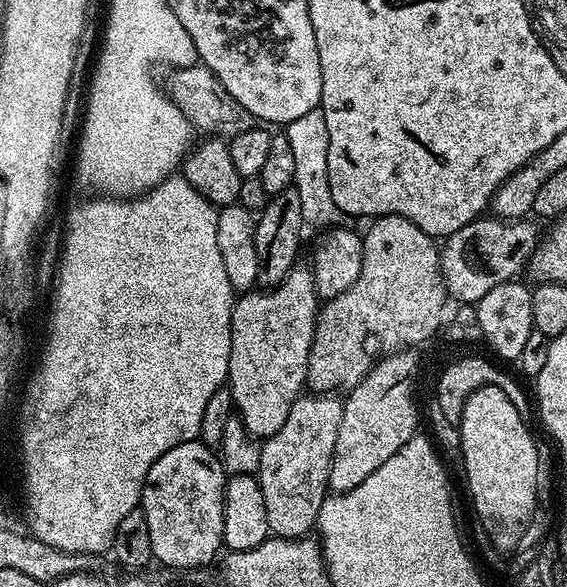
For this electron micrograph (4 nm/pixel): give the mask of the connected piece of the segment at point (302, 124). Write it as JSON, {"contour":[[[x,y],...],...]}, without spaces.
{"contour":[[[317,109],[294,117],[286,124],[286,134],[290,141],[290,150],[294,152],[294,186],[302,201],[302,217],[305,224],[323,229],[332,229],[341,222],[342,216],[334,197],[330,197],[330,177],[326,153],[330,149],[330,129],[326,129],[326,117]]]}

